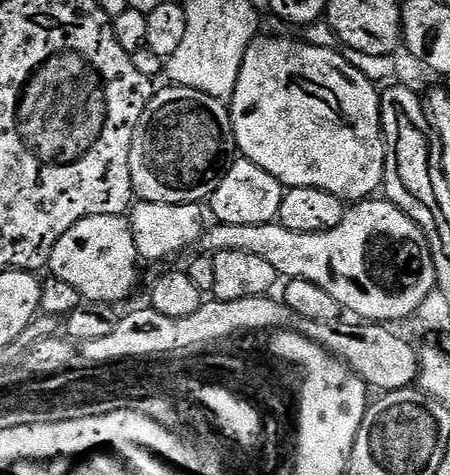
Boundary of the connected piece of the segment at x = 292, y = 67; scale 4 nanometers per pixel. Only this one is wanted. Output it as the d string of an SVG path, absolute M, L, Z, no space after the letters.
M256 37L249 44L245 52L245 60L241 60L241 72L237 76L237 84L233 88L229 99L229 113L231 116L231 132L235 135L235 146L242 157L247 158L253 164L265 168L276 180L283 183L284 187L304 186L305 188L317 188L330 194L335 194L344 200L367 200L372 197L374 190L378 191L383 184L385 172L385 156L387 146L383 143L383 125L379 112L380 91L375 90L373 83L367 79L363 70L358 70L346 53L338 54L327 46L310 46L307 42L294 42L291 38L263 38Z

